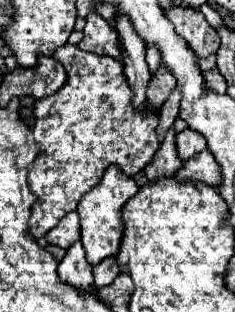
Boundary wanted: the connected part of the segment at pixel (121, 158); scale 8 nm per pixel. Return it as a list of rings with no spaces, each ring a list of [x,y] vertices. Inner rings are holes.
[[[69,44],[57,48],[53,58],[65,66],[67,82],[59,92],[35,102],[33,134],[37,144],[41,146],[41,152],[37,154],[37,160],[31,164],[29,176],[27,176],[27,184],[31,192],[37,196],[29,218],[29,232],[35,240],[43,238],[67,212],[73,212],[79,200],[83,198],[83,194],[89,192],[89,188],[97,186],[103,172],[111,164],[119,166],[127,176],[133,176],[145,168],[145,164],[153,158],[153,154],[159,148],[159,140],[155,134],[155,128],[159,122],[157,120],[159,110],[153,106],[147,110],[135,108],[133,90],[125,80],[121,62],[109,56],[97,56],[97,54],[85,52]]]

